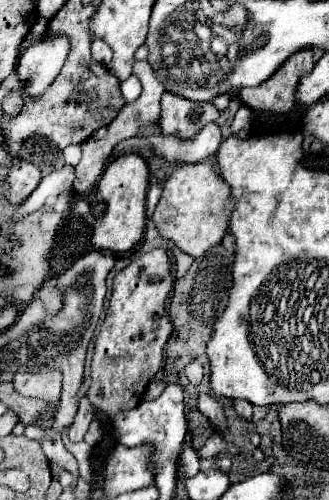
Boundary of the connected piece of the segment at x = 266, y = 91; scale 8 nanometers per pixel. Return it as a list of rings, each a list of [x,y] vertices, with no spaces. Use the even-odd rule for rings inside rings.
[[[301,49],[291,55],[273,77],[263,81],[257,87],[245,87],[239,91],[241,103],[255,111],[273,111],[283,113],[295,103],[295,85],[299,77],[313,69],[311,49]]]

